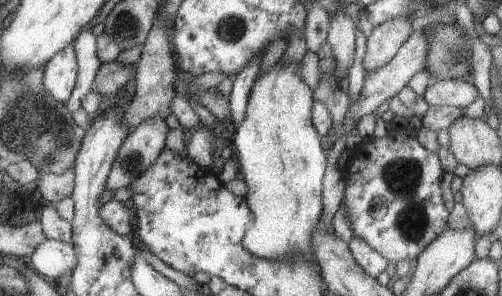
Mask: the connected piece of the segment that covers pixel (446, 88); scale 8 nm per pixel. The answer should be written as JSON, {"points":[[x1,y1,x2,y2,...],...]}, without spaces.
{"points":[[437,80,424,94,430,105,447,105,461,110,473,104,479,96,472,82,462,80]]}

